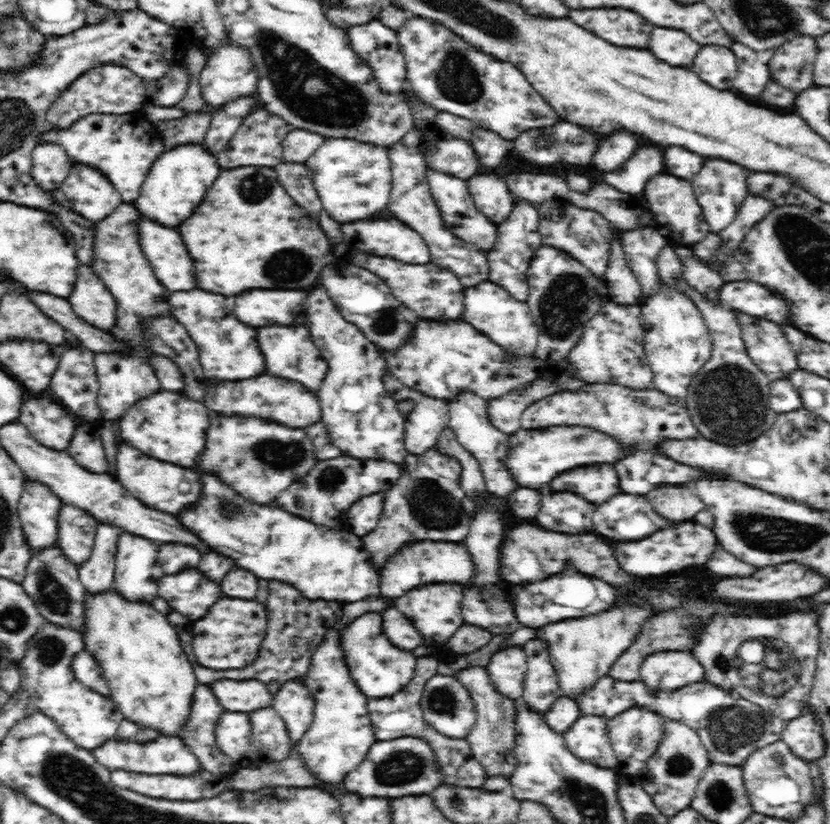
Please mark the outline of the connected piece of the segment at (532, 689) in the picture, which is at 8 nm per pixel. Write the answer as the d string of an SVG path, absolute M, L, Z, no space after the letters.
M530 640L522 648L526 652L528 667L520 699L536 713L545 714L554 701L565 694L560 689L547 644Z

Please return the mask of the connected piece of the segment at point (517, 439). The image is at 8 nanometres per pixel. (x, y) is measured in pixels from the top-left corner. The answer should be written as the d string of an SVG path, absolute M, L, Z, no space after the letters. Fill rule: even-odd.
M548 426L544 430L518 430L510 438L514 442L514 450L510 450L510 470L514 470L514 478L522 482L522 488L540 488L548 484L560 472L566 472L576 466L586 464L602 464L602 462L616 462L622 458L620 446L616 439L596 429L582 428L582 426Z

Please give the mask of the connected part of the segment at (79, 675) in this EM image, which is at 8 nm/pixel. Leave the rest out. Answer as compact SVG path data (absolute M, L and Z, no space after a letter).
M86 649L74 655L72 671L74 672L75 678L84 686L110 698L110 687L104 679L102 668Z

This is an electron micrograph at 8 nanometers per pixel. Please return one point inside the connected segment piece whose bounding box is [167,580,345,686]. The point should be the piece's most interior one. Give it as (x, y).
(296, 626)

